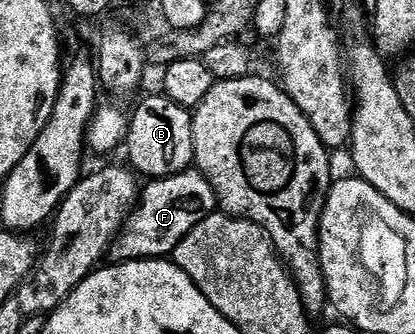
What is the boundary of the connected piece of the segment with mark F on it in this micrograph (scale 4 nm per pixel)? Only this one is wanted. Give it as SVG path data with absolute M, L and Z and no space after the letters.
M191 168L176 176L167 176L149 181L140 194L139 206L133 211L128 226L121 233L123 238L138 238L140 250L152 246L152 255L166 258L173 255L178 245L219 209L219 201L208 177L197 169Z

